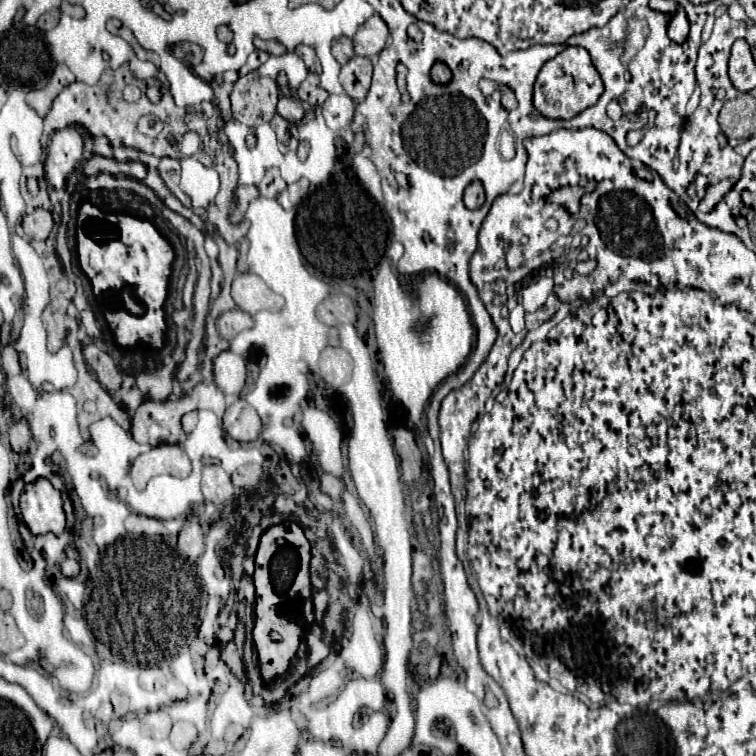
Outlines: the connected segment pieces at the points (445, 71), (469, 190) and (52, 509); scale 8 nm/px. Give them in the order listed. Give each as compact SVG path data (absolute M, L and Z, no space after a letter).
M434 63L430 75L432 75L434 83L448 83L452 79L452 73L450 73L450 69L444 63Z
M472 181L464 191L464 205L468 209L476 209L482 207L482 203L484 203L484 187L480 181Z
M38 479L34 485L26 485L20 497L20 511L34 535L62 535L66 529L62 495L48 479Z

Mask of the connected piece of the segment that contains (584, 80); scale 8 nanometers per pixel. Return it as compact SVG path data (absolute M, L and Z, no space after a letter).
M566 47L540 69L534 85L534 105L542 115L550 119L570 119L594 105L602 91L602 79L594 69L588 51L584 47Z

